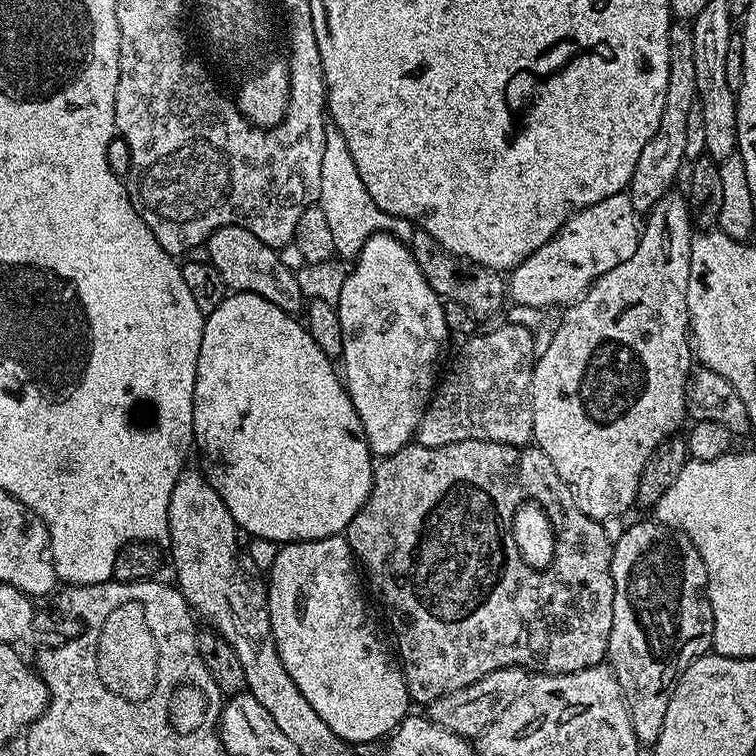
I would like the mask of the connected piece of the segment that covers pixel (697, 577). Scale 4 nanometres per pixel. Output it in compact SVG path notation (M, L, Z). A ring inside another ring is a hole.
M655 518L640 520L632 524L619 537L615 537L612 546L612 577L614 578L614 622L610 630L610 642L608 643L607 663L616 675L618 686L624 692L624 702L628 706L630 722L634 726L636 741L642 746L655 744L658 734L662 734L662 722L666 719L666 706L670 702L670 694L676 685L676 678L681 672L688 669L688 665L698 656L703 656L712 648L712 635L714 634L714 614L708 597L708 575L706 566L698 554L698 550L690 542L690 538L684 535L679 528L671 528L660 523Z

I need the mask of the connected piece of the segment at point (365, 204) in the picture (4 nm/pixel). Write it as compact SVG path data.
M335 126L325 127L326 146L322 150L322 190L318 207L326 214L326 223L330 226L330 234L334 234L336 256L354 258L362 250L362 246L374 234L385 232L405 242L411 241L414 225L401 216L386 214L366 194L366 186L362 186L362 178L358 178L358 166L354 166L354 158L350 158L350 150L346 150L346 138Z

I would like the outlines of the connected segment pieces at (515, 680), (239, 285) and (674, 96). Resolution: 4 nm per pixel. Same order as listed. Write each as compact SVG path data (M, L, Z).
M499 668L486 678L466 686L462 690L454 690L454 694L442 694L442 698L427 705L426 715L433 724L442 726L454 734L465 738L479 738L498 718L502 718L502 710L514 702L530 683L530 672L526 668Z
M227 224L210 234L206 245L206 259L222 274L232 292L249 292L274 302L283 312L299 313L305 307L306 299L298 284L296 272L282 264L279 251L271 248L262 238L254 238L250 230L237 224Z
M677 43L670 54L670 70L666 86L666 102L662 106L662 118L654 138L646 142L638 166L627 186L627 194L637 214L647 214L651 208L673 187L676 175L684 164L684 151L688 148L688 119L693 119L694 105L697 103L696 79L694 78L694 54L687 43Z

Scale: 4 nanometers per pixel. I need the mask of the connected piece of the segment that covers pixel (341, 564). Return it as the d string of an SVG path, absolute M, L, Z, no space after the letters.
M343 535L321 540L305 538L296 544L283 545L274 558L274 566L266 572L270 630L278 646L278 658L282 658L286 674L294 678L294 686L314 706L318 718L352 746L368 744L379 736L387 737L410 712L404 670L394 659L389 641L384 641L375 622L368 620L368 604L360 580L362 584L358 561Z

